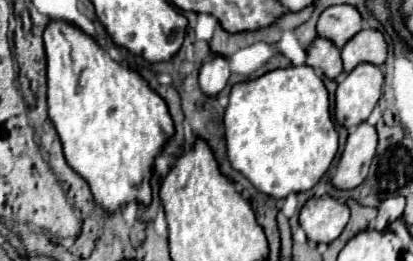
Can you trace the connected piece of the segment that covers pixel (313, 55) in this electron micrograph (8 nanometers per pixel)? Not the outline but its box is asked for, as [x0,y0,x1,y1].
[307,37,343,79]

